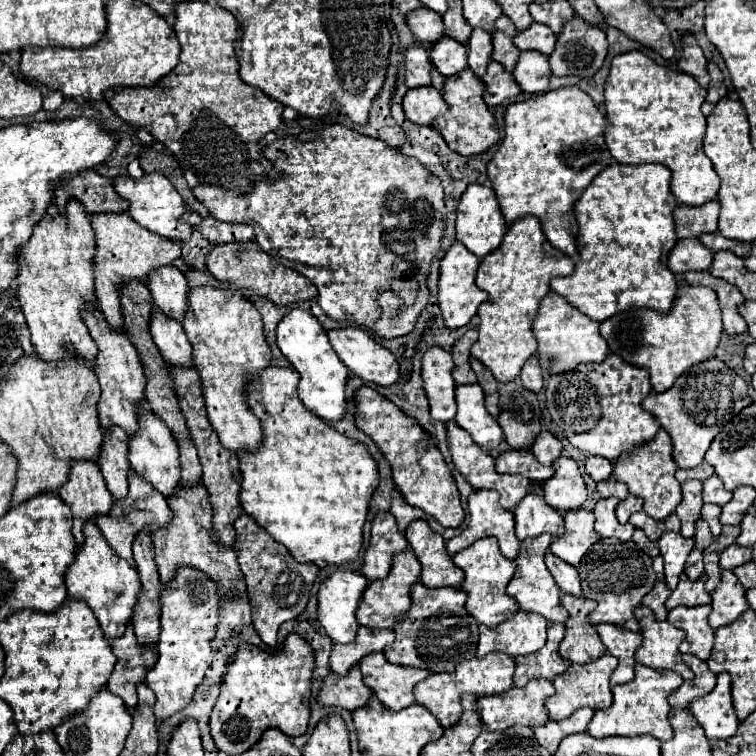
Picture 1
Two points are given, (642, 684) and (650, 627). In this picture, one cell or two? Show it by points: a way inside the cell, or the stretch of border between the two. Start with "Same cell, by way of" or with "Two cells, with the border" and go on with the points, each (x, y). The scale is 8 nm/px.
Two cells, with the border (636, 662), (642, 663), (643, 665), (646, 665), (647, 667), (652, 667), (656, 670), (670, 669), (676, 671), (684, 680)

